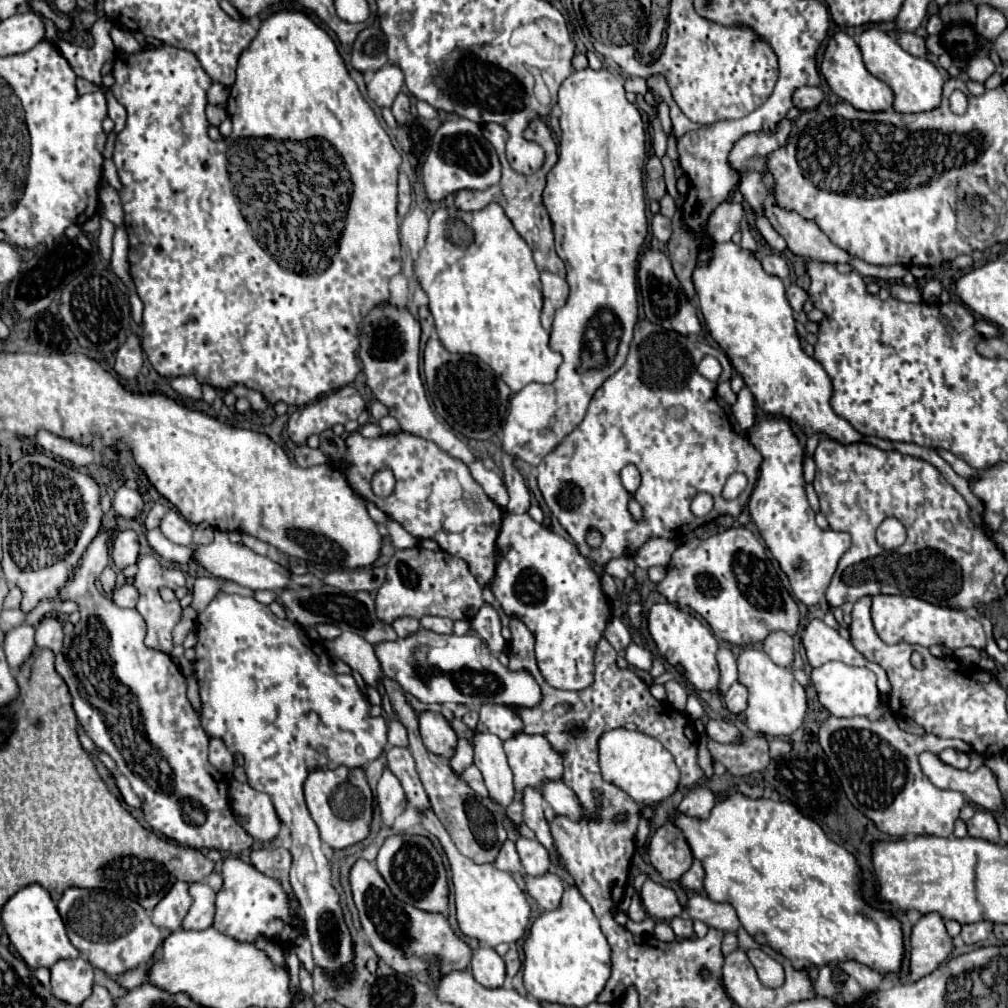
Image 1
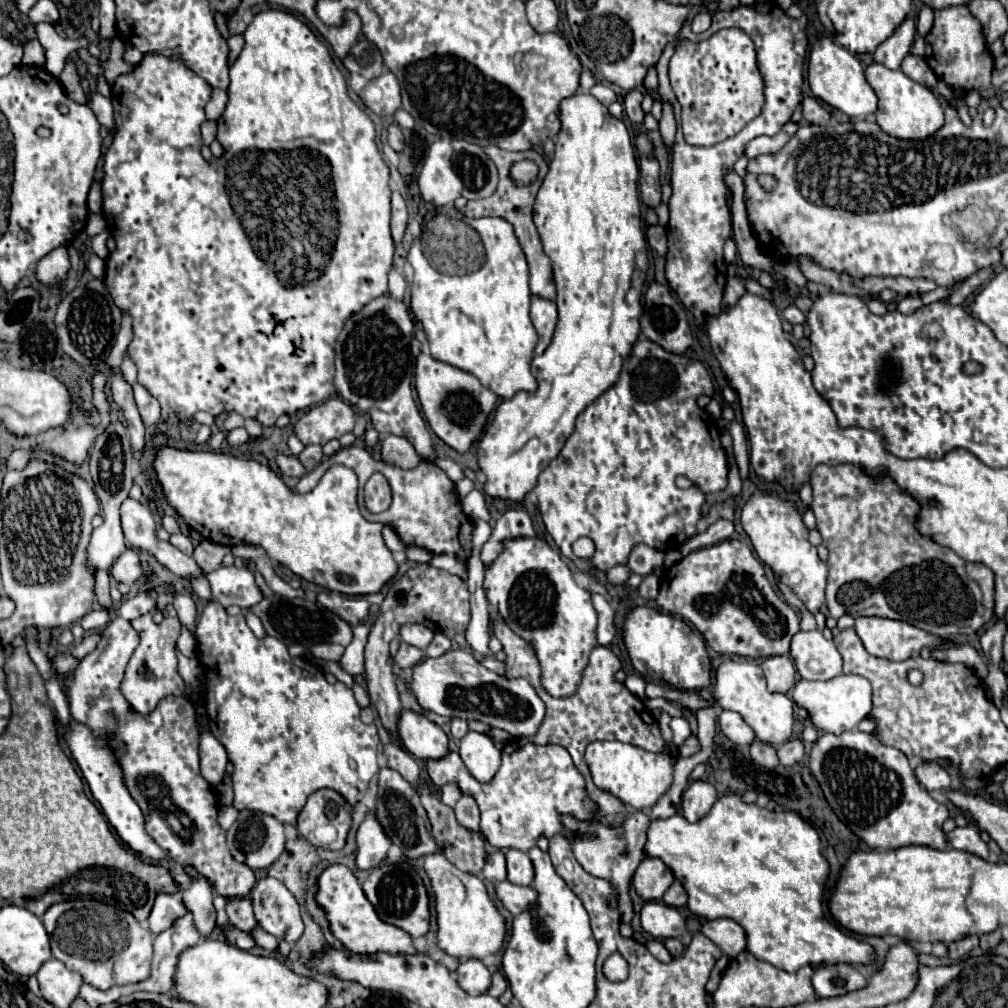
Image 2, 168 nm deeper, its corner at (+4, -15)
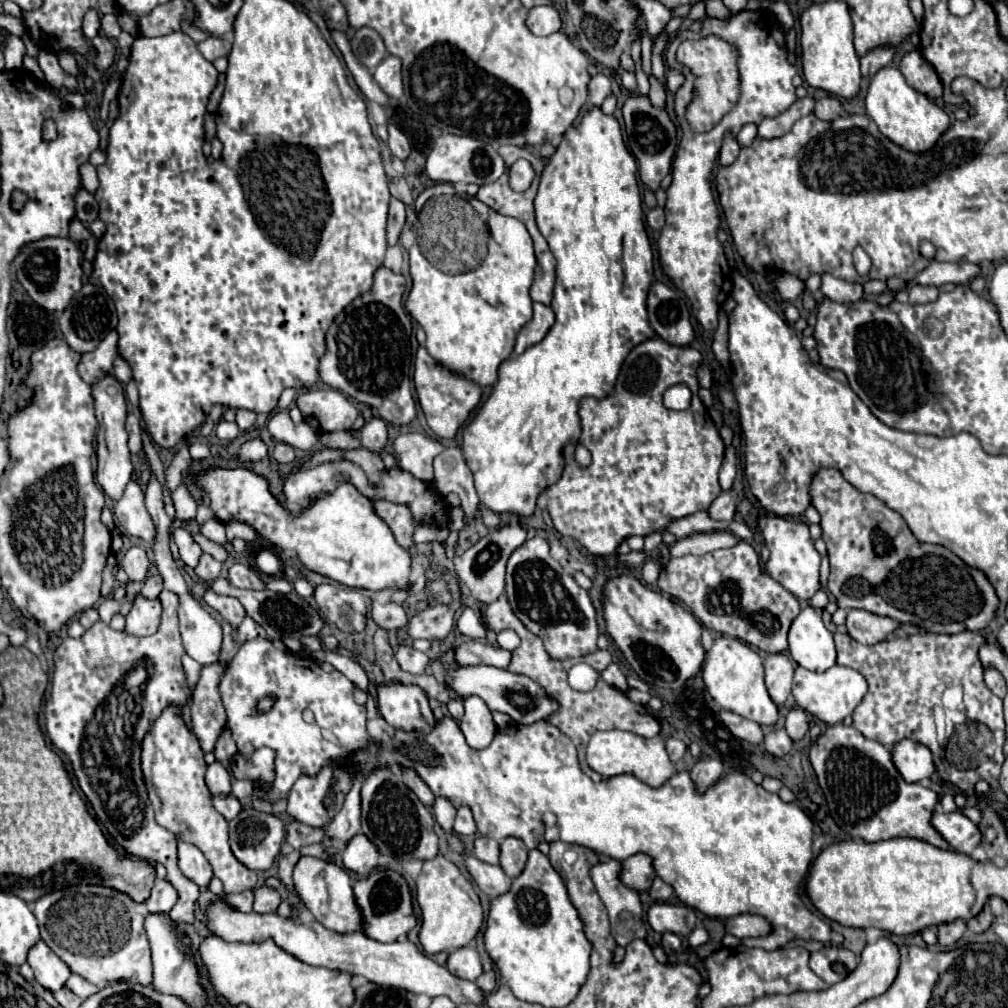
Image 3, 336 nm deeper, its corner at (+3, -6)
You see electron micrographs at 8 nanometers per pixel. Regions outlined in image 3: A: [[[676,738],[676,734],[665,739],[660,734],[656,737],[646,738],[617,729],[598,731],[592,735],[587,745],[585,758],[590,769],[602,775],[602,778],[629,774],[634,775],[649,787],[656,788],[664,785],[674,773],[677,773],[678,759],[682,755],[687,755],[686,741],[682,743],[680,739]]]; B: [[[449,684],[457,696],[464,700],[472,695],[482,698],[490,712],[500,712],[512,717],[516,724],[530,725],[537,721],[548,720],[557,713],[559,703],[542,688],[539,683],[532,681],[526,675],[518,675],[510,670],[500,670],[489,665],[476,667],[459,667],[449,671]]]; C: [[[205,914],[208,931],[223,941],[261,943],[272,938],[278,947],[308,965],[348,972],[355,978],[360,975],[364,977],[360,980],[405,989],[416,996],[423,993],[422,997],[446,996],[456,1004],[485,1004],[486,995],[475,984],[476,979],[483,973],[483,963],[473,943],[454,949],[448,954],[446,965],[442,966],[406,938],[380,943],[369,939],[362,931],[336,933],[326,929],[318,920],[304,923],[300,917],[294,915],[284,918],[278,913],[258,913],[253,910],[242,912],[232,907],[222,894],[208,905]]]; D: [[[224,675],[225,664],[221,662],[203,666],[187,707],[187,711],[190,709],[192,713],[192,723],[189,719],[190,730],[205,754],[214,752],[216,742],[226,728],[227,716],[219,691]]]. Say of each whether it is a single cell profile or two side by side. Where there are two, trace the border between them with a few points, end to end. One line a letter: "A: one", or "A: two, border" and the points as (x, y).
A: two, border (666, 739), (663, 743), (665, 751), (668, 758), (676, 765)
B: one
C: two, border (445, 965), (457, 976), (474, 982)
D: one

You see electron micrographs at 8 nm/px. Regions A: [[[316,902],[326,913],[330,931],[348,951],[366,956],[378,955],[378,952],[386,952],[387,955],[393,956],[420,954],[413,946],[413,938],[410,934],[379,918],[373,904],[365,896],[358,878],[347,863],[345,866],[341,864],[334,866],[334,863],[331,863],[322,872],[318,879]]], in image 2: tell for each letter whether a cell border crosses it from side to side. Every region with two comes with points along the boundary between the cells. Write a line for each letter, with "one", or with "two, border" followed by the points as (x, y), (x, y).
A: one

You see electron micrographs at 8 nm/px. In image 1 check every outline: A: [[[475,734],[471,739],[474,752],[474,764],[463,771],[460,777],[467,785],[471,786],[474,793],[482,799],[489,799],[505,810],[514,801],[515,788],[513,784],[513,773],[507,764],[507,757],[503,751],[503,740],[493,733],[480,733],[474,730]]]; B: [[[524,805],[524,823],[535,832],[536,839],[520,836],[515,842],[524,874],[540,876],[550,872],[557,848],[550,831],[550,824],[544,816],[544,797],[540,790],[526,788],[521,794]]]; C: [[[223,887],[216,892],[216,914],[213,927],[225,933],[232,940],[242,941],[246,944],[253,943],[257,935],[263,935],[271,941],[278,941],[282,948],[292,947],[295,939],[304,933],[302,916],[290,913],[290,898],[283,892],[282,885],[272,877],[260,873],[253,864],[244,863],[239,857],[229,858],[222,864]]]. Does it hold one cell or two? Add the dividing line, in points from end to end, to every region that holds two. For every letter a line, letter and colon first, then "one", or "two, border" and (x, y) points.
A: two, border (474, 764), (482, 776), (488, 798)
B: two, border (535, 840), (544, 848), (552, 857)
C: one

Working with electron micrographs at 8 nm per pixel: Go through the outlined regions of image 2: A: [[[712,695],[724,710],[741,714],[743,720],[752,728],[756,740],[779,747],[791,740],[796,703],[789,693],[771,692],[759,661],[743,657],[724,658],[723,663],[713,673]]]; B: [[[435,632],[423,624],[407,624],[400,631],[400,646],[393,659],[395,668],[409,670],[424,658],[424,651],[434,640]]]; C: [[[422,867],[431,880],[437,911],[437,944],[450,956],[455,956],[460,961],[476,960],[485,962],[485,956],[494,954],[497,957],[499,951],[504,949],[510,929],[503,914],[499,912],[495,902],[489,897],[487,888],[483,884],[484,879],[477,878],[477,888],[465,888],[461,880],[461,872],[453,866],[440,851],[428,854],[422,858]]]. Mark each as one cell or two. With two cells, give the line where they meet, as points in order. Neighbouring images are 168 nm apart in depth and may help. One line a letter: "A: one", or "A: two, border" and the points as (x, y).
A: one
B: two, border (401, 641), (415, 645), (423, 651)
C: one

